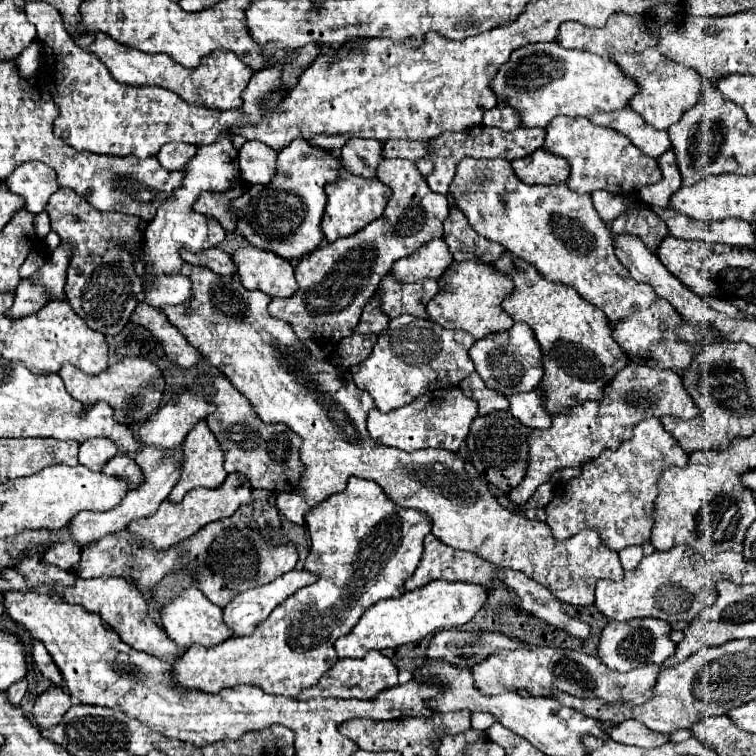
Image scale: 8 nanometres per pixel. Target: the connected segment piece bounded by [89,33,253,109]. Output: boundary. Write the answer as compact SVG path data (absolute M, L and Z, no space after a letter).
M95 33L95 41L91 43L89 53L99 57L107 65L111 75L121 83L157 85L177 93L187 103L213 107L213 109L237 109L241 105L241 93L253 75L253 71L243 61L239 61L239 57L233 57L233 53L225 53L225 55L213 53L211 57L203 59L203 65L199 69L183 69L167 55L161 53L147 55L147 53L139 53L137 49L127 49L125 45L111 41L111 37L107 37L105 33Z

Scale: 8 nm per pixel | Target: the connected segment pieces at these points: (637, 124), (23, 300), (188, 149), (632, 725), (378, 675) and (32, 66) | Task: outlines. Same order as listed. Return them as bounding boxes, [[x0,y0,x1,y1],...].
[[589,109,671,159],[9,279,49,317],[157,141,197,171],[609,721,669,747],[299,651,397,699],[17,43,43,77]]

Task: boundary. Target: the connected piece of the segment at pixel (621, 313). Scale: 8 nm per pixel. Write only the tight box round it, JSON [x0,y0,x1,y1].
[449,159,727,373]

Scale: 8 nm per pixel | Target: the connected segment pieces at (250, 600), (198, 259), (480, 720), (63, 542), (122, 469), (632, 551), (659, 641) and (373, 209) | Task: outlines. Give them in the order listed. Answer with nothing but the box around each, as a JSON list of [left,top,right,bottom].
[[223,567,317,637],[179,247,237,275],[471,713,495,731],[43,531,81,569],[103,455,145,489],[619,547,643,571],[597,619,675,671],[321,175,391,243]]

